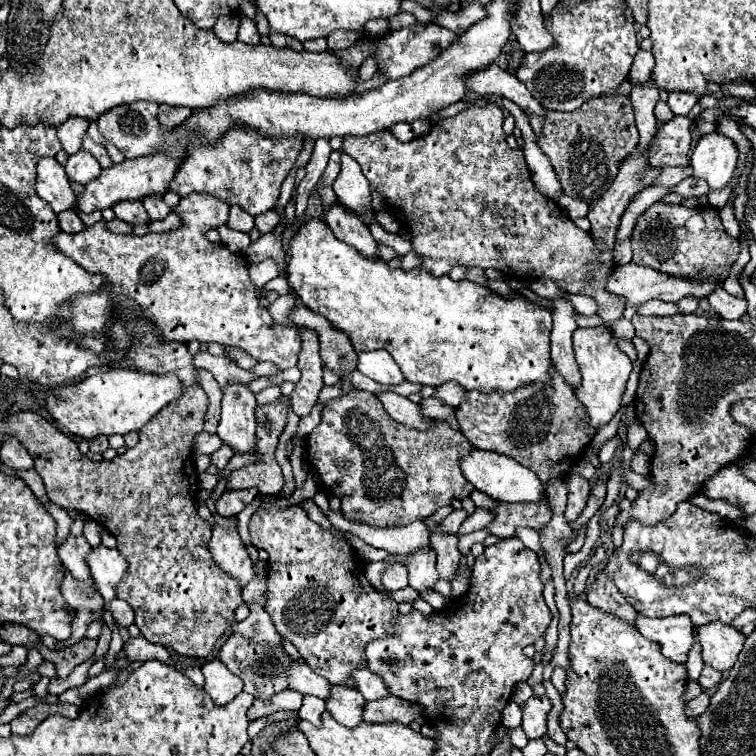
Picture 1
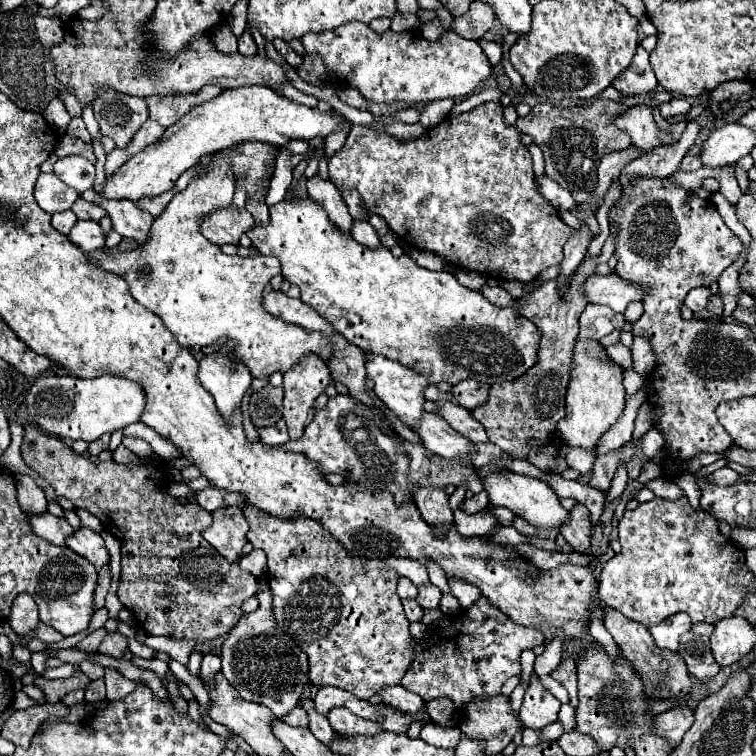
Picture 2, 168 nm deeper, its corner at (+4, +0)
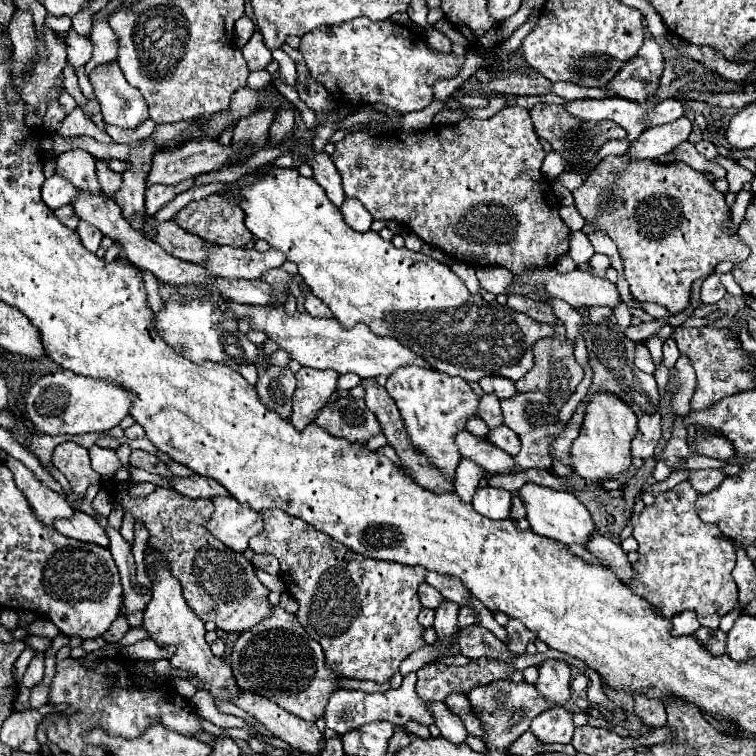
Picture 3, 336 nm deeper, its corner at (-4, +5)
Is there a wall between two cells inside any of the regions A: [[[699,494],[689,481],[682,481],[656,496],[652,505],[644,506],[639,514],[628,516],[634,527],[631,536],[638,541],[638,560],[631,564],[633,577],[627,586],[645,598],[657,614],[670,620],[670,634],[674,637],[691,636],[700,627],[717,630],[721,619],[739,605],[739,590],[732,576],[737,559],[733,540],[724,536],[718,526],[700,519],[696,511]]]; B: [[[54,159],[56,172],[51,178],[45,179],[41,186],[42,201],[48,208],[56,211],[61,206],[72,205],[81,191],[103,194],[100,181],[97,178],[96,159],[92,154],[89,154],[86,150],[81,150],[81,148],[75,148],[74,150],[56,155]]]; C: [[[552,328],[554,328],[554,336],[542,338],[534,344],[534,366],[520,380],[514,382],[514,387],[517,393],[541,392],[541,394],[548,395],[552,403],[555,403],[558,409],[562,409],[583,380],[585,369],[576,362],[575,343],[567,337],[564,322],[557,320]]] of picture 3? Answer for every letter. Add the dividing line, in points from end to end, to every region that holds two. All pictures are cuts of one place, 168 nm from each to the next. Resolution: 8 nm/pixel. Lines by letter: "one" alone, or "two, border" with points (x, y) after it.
A: two, border (669, 619), (679, 611), (691, 609), (696, 614), (697, 621), (701, 626)
B: two, border (55, 174), (58, 173), (65, 177), (76, 188), (81, 190)
C: one

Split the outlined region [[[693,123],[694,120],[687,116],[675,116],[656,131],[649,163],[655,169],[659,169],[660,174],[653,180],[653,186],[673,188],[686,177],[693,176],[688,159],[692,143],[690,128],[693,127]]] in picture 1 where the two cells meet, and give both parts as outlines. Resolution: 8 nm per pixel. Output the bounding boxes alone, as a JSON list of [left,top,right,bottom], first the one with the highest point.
[[649,116,694,170],[653,166,693,189]]

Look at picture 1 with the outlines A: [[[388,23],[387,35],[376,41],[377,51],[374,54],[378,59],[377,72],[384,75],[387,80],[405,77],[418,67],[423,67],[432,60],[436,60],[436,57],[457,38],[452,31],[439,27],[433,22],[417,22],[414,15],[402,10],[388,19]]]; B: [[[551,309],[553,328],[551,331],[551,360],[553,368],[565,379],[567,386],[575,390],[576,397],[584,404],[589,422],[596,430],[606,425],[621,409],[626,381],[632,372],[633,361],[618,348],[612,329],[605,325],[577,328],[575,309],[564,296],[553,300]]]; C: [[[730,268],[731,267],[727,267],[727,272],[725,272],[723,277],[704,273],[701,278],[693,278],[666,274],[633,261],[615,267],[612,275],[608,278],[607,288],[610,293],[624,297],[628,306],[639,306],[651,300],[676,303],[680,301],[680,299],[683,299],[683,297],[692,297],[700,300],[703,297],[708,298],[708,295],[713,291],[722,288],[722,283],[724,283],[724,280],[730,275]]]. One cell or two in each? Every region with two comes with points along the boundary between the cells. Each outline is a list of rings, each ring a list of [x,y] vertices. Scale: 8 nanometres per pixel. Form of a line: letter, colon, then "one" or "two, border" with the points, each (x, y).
A: two, border (417, 22), (401, 26), (387, 33)
B: two, border (576, 327), (571, 338), (574, 359), (580, 373), (580, 383), (574, 389)
C: one

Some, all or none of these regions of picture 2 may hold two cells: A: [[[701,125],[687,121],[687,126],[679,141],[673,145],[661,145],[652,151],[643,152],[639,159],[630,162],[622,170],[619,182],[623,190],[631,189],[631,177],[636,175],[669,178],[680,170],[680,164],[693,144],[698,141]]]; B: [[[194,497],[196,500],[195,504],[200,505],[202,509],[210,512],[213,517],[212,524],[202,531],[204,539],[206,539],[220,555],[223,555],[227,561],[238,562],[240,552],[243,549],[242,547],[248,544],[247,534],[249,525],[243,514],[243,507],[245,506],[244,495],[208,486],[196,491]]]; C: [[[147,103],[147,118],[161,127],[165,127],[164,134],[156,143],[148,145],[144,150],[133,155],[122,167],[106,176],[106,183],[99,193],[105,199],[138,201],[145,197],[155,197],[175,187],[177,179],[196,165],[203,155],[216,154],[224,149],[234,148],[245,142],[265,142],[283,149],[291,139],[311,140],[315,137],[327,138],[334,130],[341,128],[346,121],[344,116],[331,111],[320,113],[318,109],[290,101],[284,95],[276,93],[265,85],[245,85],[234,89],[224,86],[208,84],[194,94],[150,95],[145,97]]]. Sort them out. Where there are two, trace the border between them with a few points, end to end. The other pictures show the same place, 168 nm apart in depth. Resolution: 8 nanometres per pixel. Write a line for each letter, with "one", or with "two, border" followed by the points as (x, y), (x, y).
A: one
B: two, border (242, 508), (234, 505), (221, 506), (211, 513)
C: two, border (225, 91), (220, 92), (210, 100), (194, 106), (165, 128)

